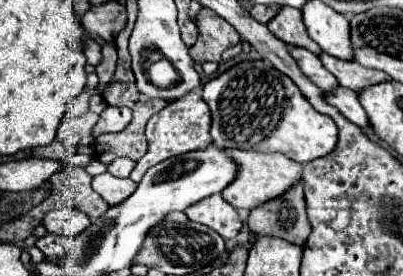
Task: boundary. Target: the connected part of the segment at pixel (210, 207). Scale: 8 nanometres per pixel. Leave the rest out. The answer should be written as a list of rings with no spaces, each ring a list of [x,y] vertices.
[[[221,193],[205,197],[203,201],[197,201],[195,205],[185,209],[185,215],[189,221],[203,223],[217,231],[225,241],[231,241],[237,237],[237,233],[243,229],[243,221],[237,215],[237,209],[229,205]]]

